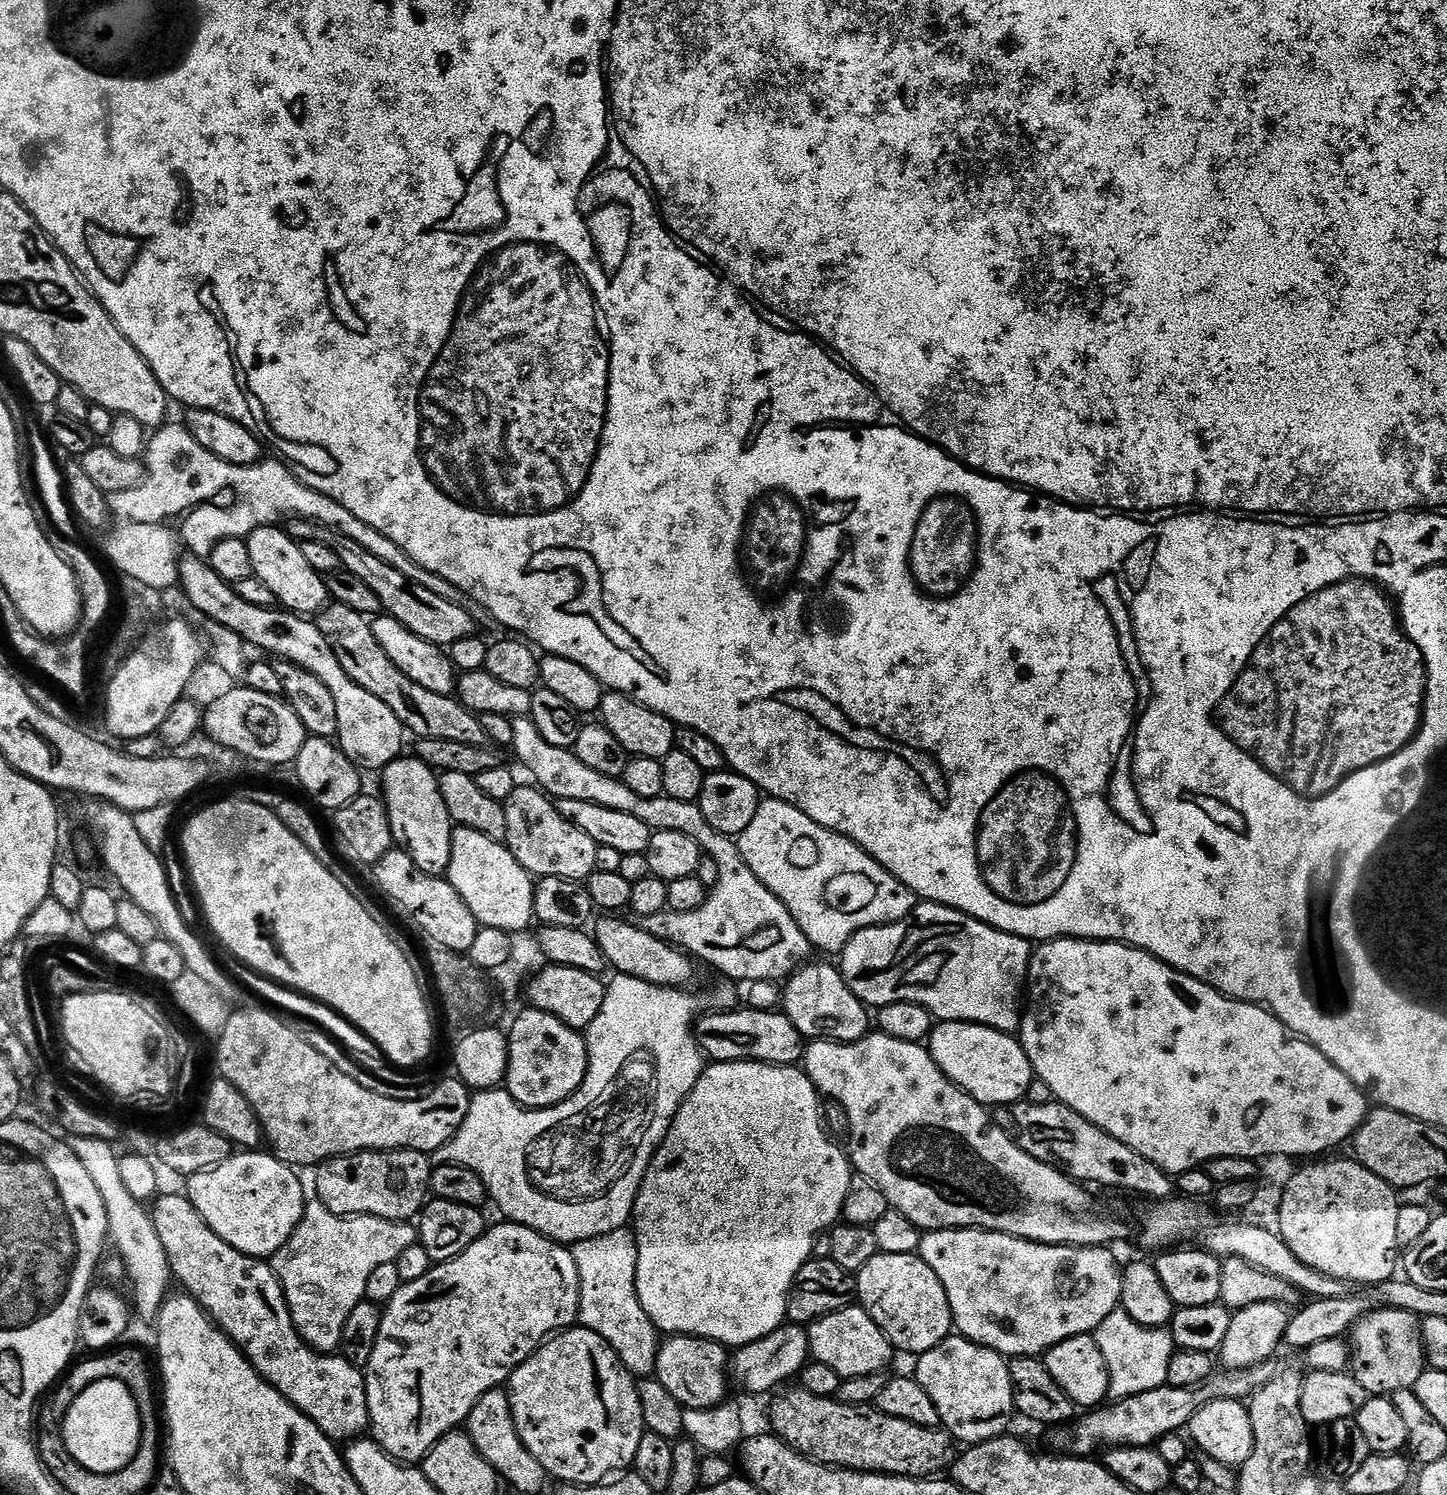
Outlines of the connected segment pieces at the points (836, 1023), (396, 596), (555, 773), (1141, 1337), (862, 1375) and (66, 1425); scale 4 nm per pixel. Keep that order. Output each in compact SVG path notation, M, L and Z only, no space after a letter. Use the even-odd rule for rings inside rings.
M814 964L793 975L783 988L783 1015L787 1016L788 1021L800 1031L805 1041L825 1044L859 1044L869 1035L869 1009L847 988L839 967L831 968L828 964Z
M353 548L339 549L340 568L348 571L349 577L362 581L376 595L381 609L391 619L406 626L406 630L410 630L418 638L441 650L451 649L453 644L467 640L473 635L472 616L466 609L455 605L444 609L435 607L430 602L424 602L419 591L409 586L404 577L393 571L388 564L382 563L376 556L365 555L363 551Z
M520 718L511 725L512 742L511 751L516 751L520 764L537 780L539 787L549 797L557 801L572 801L574 803L593 804L604 806L609 803L610 789L615 788L613 780L590 770L576 756L575 751L550 747L538 734L531 718Z
M1117 1310L1098 1326L1094 1339L1108 1371L1108 1395L1116 1402L1156 1392L1168 1383L1168 1367L1174 1355L1174 1345L1167 1335L1146 1331L1133 1323L1123 1310Z
M859 1306L843 1308L816 1321L807 1329L808 1351L817 1364L829 1367L844 1380L863 1380L883 1373L894 1349L884 1336L884 1331L872 1321Z
M122 1381L94 1382L74 1398L73 1404L59 1425L58 1432L62 1437L65 1452L71 1456L75 1464L82 1465L88 1472L93 1472L95 1476L105 1476L127 1468L136 1451L142 1447L142 1409L136 1405L132 1391Z

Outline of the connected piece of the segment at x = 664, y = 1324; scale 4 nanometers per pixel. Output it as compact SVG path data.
M747 1062L722 1064L705 1071L681 1106L680 1113L672 1117L671 1128L657 1148L641 1184L634 1213L634 1235L638 1250L636 1296L640 1299L642 1311L646 1312L661 1333L712 1340L735 1350L766 1338L785 1323L788 1294L792 1291L798 1270L802 1270L802 1266L813 1259L812 1251L817 1240L837 1227L848 1192L854 1187L854 1169L845 1149L843 1152L838 1145L832 1144L831 1138L824 1133L824 1116L820 1113L820 1103L822 1097L811 1080L803 1071L793 1067L773 1064L753 1066Z

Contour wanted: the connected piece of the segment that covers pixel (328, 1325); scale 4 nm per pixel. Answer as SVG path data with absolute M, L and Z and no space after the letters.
M312 1202L304 1209L304 1216L292 1239L271 1257L270 1263L284 1291L284 1300L292 1315L296 1333L309 1348L320 1354L332 1354L339 1349L346 1318L354 1306L365 1303L366 1281L378 1266L395 1264L396 1259L410 1245L417 1243L418 1232L411 1223L383 1220L373 1216L335 1216L319 1202Z

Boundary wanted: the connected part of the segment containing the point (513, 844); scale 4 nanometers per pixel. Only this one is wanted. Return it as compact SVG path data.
M517 791L507 801L504 813L508 849L514 854L518 866L525 868L533 878L541 876L540 880L544 882L587 881L597 871L598 845L566 820L559 807L543 791L535 791Z

